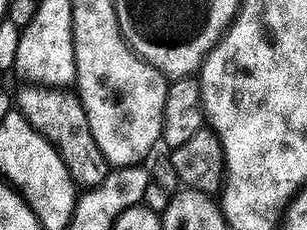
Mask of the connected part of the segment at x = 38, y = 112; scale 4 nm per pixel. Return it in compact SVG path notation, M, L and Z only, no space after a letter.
M46 86L50 88L26 88L16 96L16 104L21 115L53 144L55 150L62 155L62 161L68 166L70 177L79 189L99 188L108 179L112 165L104 158L96 138L92 134L92 126L88 122L88 114L82 105L82 97L73 91L65 92L62 86Z

